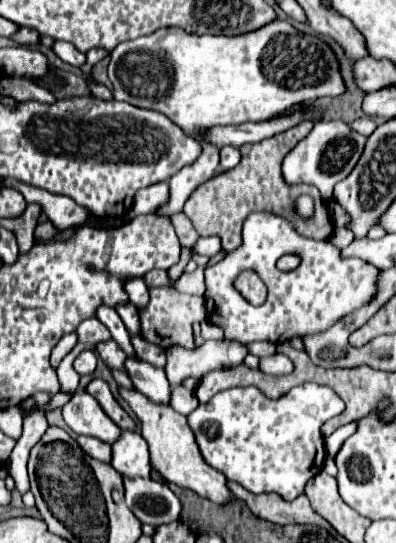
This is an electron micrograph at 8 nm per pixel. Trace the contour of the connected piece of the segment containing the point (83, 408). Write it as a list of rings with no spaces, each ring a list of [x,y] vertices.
[[[83,390],[63,406],[63,418],[77,436],[93,436],[107,444],[113,444],[121,436],[121,428],[117,428],[117,424],[105,416],[97,400]]]

